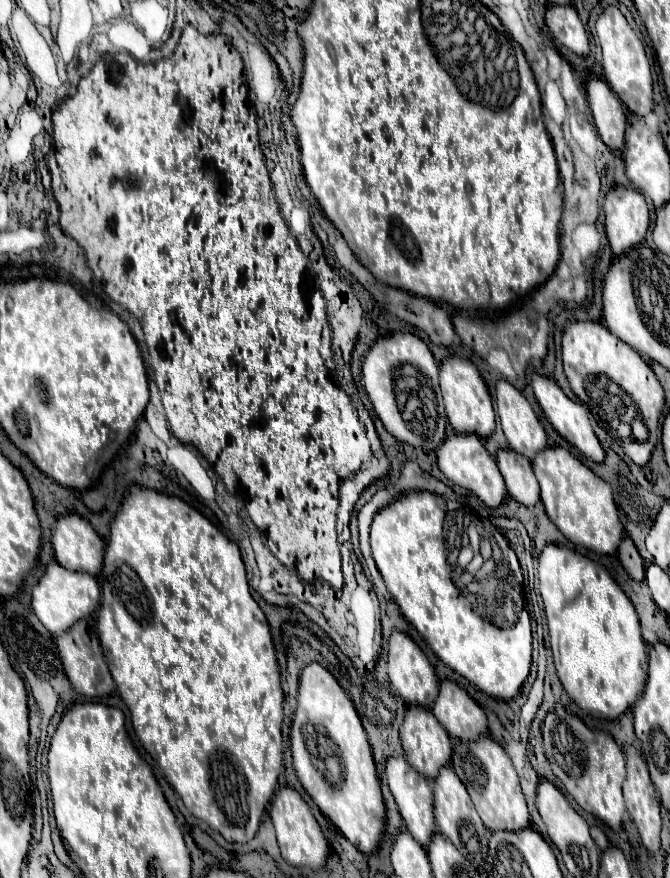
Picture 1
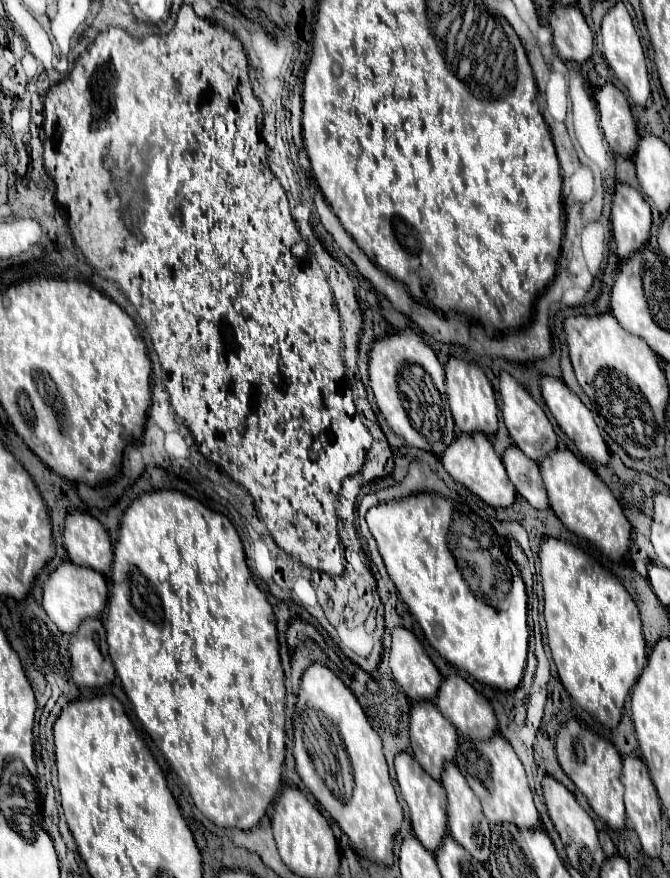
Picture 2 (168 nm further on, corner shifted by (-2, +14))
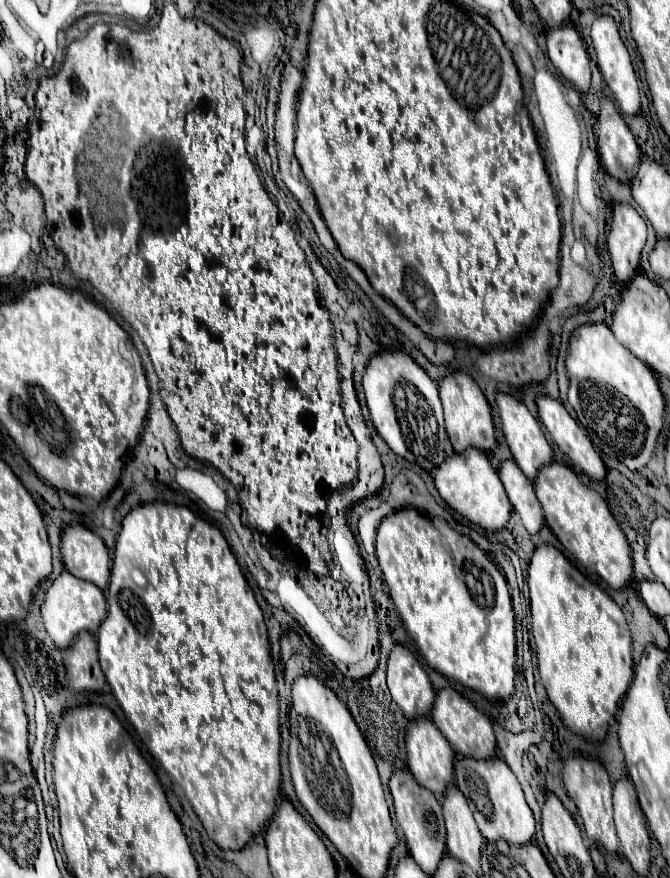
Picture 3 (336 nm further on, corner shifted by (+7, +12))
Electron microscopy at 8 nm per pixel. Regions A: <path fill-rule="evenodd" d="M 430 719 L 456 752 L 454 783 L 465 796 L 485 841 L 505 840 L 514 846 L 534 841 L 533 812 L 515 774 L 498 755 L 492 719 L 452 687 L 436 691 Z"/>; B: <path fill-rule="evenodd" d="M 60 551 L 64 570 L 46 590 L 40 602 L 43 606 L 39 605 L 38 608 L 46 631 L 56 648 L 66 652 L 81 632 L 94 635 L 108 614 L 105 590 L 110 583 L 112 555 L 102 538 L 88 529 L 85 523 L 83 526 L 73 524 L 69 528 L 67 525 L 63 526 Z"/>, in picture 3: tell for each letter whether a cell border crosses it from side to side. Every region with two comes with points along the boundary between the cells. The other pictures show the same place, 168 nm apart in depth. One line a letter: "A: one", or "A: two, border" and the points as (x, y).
A: two, border (457, 756), (467, 755), (474, 759), (489, 759), (498, 756)
B: two, border (64, 569), (72, 575), (94, 583), (104, 591)

